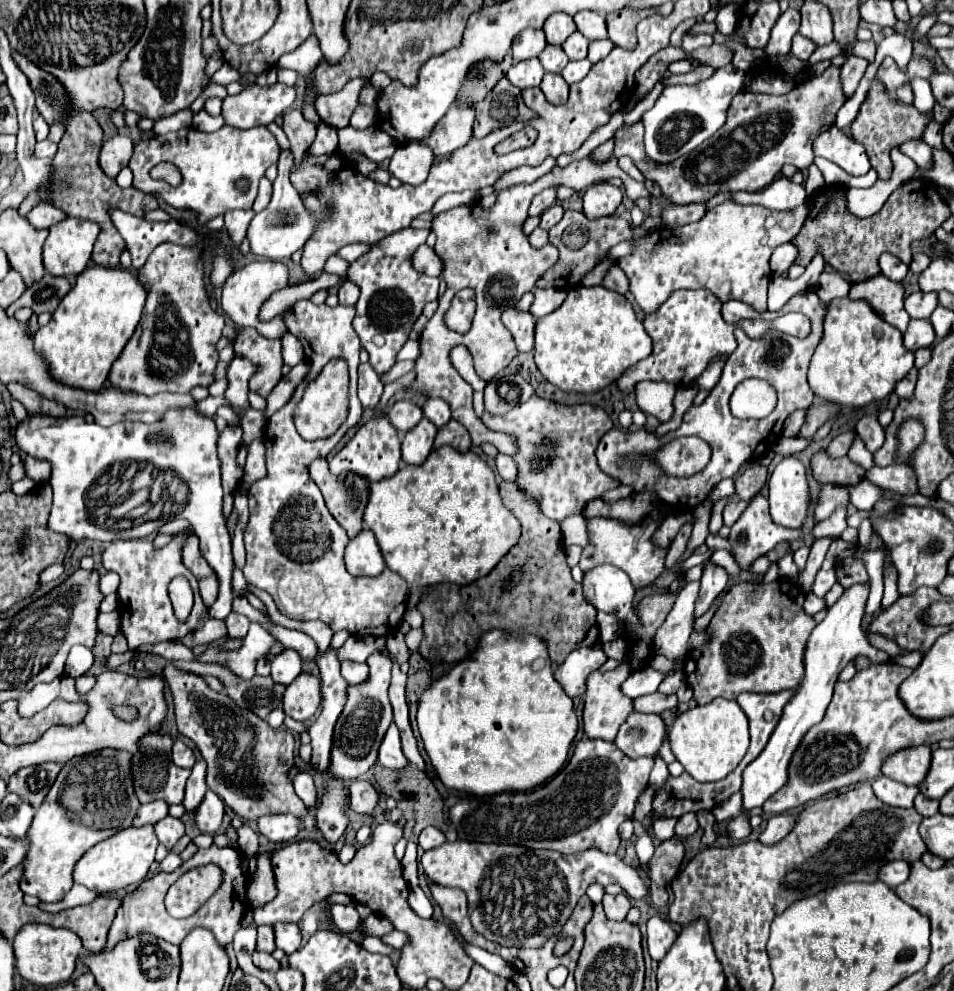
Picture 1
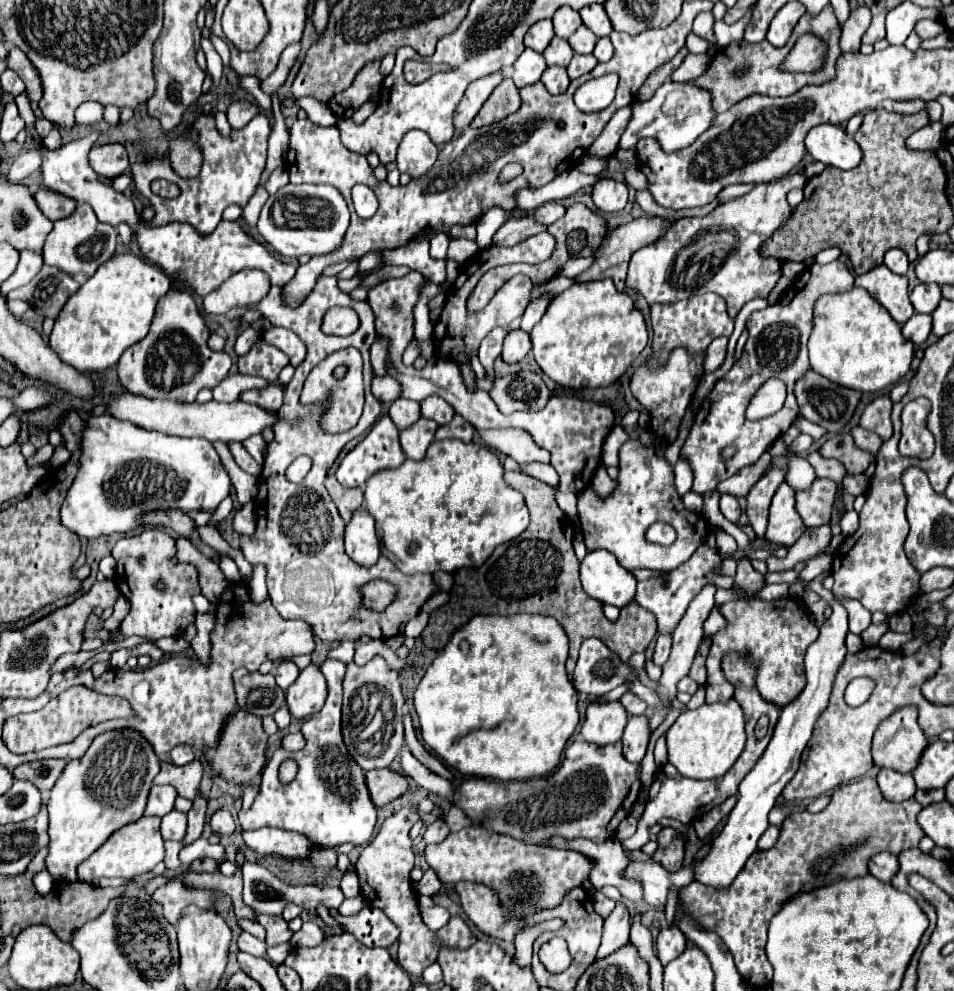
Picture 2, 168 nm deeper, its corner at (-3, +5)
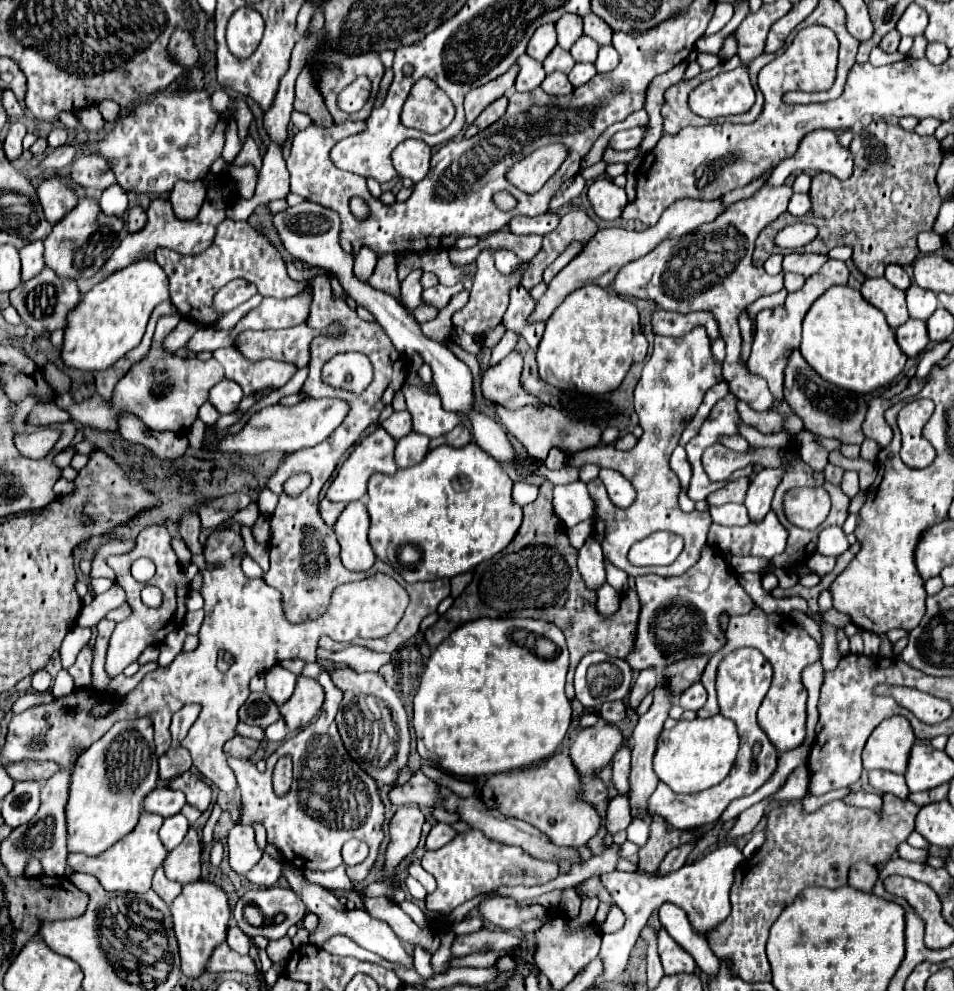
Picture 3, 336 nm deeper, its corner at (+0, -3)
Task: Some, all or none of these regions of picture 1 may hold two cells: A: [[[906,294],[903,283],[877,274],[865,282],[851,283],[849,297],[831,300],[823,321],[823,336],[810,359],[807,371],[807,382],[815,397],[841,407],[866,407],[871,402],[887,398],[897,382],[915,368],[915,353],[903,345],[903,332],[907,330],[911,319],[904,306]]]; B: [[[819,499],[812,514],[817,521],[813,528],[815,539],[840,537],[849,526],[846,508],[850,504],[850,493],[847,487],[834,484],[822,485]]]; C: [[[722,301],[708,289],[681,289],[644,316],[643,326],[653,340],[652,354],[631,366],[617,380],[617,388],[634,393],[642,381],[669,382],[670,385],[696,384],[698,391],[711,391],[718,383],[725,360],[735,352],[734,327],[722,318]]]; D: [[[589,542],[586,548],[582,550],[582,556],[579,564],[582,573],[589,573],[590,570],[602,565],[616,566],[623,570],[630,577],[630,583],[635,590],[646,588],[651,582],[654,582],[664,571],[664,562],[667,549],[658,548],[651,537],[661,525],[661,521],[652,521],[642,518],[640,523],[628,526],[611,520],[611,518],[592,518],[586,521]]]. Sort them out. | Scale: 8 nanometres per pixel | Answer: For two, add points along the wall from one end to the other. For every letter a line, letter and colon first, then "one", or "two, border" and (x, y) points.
A: two, border (848, 297), (865, 301), (883, 319), (902, 333)
B: two, border (845, 509), (841, 506), (828, 517), (817, 522)
C: two, border (724, 360), (716, 359), (698, 376), (695, 382)
D: one

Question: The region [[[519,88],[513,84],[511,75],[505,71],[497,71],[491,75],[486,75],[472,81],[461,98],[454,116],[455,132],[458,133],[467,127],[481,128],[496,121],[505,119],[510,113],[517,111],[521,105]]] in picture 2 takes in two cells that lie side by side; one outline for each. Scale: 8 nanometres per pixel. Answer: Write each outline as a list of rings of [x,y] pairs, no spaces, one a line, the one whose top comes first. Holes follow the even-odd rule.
[[[497,71],[472,81],[461,98],[454,116],[455,132],[458,133],[471,126],[473,119],[481,110],[481,106],[489,99],[489,96],[503,82],[505,71]]]
[[[506,74],[503,82],[496,87],[489,99],[481,106],[481,110],[471,123],[471,127],[481,128],[490,125],[517,111],[521,105],[519,91],[519,88],[513,84],[511,75]]]

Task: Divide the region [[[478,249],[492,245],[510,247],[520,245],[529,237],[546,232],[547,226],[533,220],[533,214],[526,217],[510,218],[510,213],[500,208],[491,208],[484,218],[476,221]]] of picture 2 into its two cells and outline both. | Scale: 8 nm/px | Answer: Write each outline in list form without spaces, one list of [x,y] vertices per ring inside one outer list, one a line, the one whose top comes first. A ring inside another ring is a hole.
[[[491,208],[484,218],[476,221],[476,243],[478,244],[478,249],[484,250],[492,247],[492,239],[495,232],[499,230],[499,227],[501,227],[508,218],[510,218],[510,213],[500,208]]]
[[[533,214],[521,218],[508,218],[499,227],[492,239],[492,245],[496,247],[510,247],[520,245],[529,237],[546,232],[547,226],[533,220]]]

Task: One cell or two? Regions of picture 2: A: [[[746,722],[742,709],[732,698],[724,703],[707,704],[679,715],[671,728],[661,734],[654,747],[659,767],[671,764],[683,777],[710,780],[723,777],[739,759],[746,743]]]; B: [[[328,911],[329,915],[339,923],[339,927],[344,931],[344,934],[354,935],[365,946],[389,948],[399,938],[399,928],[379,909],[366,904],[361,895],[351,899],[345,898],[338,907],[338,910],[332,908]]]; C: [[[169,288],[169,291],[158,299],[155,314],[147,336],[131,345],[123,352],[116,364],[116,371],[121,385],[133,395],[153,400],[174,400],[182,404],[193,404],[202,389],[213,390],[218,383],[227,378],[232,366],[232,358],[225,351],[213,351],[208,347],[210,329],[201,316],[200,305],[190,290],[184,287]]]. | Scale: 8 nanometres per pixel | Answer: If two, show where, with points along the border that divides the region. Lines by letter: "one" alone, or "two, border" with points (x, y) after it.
A: two, border (666, 732), (666, 758), (669, 763)
B: two, border (366, 904), (358, 912), (351, 915), (343, 915), (337, 911)
C: one

